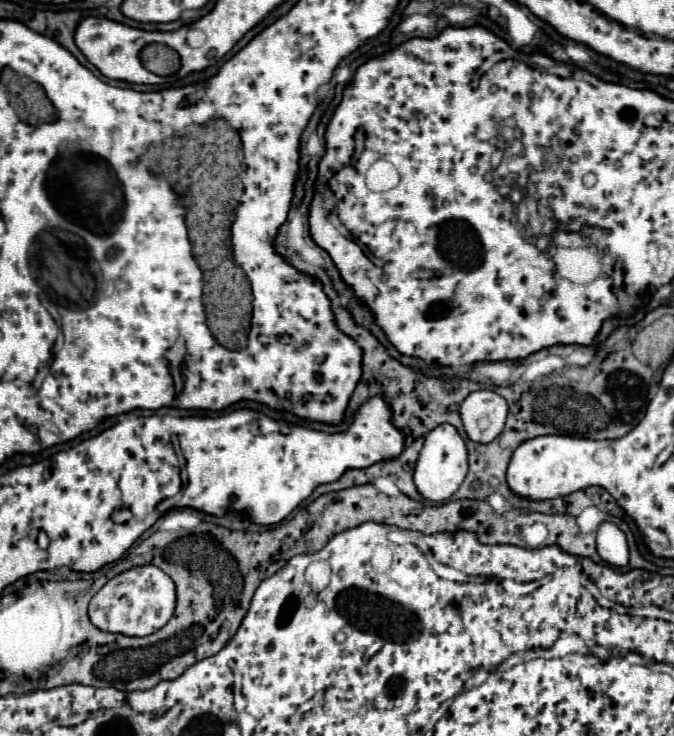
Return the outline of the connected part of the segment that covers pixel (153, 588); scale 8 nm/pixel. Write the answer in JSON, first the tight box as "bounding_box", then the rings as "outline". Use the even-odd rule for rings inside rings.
{"bounding_box":[88,566,176,636],"outline":[[[136,566],[104,584],[90,600],[88,614],[96,628],[104,632],[120,632],[126,636],[148,636],[160,630],[172,616],[176,606],[174,582],[156,566]]]}

